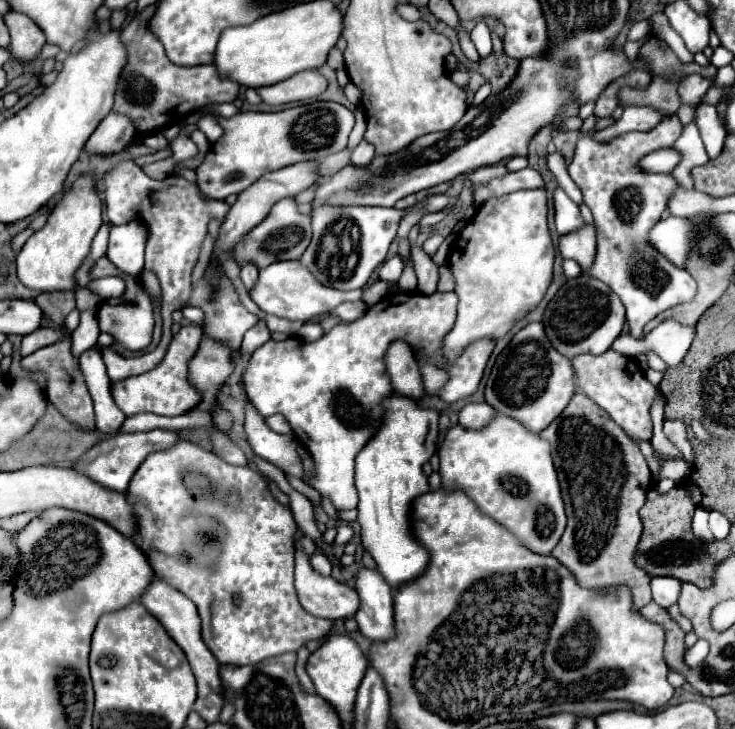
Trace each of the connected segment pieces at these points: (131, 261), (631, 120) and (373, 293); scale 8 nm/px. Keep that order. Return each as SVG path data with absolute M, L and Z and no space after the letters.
M129 222L125 226L109 224L109 260L129 274L143 270L143 252L147 240L147 228L143 222Z
M629 108L623 112L621 120L617 120L613 126L601 130L601 132L595 132L595 140L597 142L607 142L623 132L647 132L654 128L659 122L661 122L661 116L657 114L653 108Z
M378 280L371 286L364 289L362 300L368 306L371 307L388 292L390 286L389 282Z

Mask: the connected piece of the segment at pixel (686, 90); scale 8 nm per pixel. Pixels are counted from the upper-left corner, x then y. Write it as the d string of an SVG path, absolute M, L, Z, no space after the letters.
M691 74L683 80L683 86L679 86L679 94L683 96L683 104L699 104L701 96L715 86L715 78L705 78L701 74Z

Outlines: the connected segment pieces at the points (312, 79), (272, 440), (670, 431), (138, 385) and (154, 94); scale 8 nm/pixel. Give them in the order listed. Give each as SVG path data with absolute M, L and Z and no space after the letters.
M303 70L279 84L259 88L257 94L265 104L271 106L281 106L287 102L297 102L297 100L311 100L317 98L327 90L327 78L317 70Z
M251 404L245 410L247 410L245 434L253 454L279 466L283 472L291 472L293 476L301 478L303 466L301 466L301 458L295 452L295 444L297 444L295 436L283 436L273 432Z
M665 420L665 436L677 446L677 448L685 448L685 458L689 464L693 464L693 450L691 450L691 444L687 440L687 434L685 434L685 424L675 420Z
M193 324L181 326L181 330L173 336L165 358L153 370L113 382L111 394L123 413L128 417L147 412L159 414L159 416L174 417L193 410L201 402L201 392L189 382L187 374L189 374L191 356L197 354L201 338L203 338L201 326L193 326Z
M151 4L145 10L131 16L127 28L123 28L123 34L121 34L123 42L129 48L129 64L119 80L113 110L127 114L135 122L137 132L141 134L157 132L171 124L177 124L181 122L183 116L187 116L189 112L195 112L205 104L233 102L239 92L239 84L217 76L217 70L211 64L199 64L199 66L173 64L167 58L163 44L159 42L159 38L153 34L149 26L149 20L153 18L155 10L157 10L157 4Z

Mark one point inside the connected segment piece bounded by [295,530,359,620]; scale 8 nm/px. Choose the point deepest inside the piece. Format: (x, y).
(324, 597)

